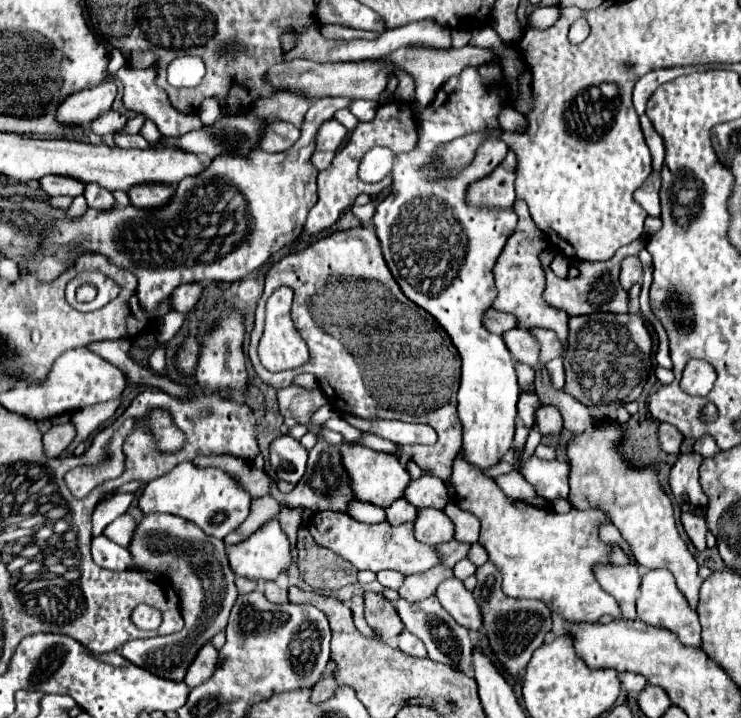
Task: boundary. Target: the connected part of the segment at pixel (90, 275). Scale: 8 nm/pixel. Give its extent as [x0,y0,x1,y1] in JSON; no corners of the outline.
[66,272,120,312]

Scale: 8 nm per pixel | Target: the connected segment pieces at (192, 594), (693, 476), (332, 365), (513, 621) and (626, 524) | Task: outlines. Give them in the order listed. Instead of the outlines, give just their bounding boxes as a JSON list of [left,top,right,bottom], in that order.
[[120,512,238,680],[670,452,708,518],[250,228,460,482],[472,562,552,680],[568,424,702,610]]

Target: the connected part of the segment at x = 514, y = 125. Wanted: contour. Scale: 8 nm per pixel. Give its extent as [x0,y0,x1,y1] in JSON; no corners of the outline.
[498,105,526,132]

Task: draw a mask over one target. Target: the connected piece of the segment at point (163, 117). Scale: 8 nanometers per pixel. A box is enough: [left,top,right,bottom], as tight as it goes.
[114,64,204,136]

